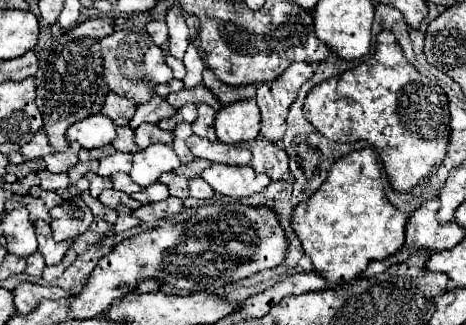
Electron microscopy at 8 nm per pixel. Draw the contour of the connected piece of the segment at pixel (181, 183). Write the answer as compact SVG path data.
M164 173L164 175L160 175L158 181L170 189L172 197L178 197L178 199L188 197L188 177L176 175L176 173Z

